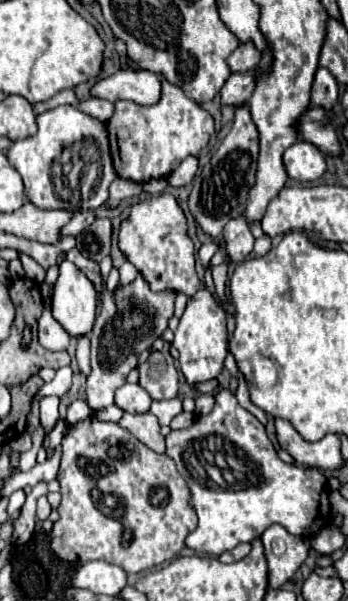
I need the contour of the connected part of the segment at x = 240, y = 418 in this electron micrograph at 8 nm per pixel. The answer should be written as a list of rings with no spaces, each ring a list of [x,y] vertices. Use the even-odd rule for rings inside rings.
[[[229,388],[217,392],[215,406],[209,414],[199,416],[185,430],[173,430],[165,438],[165,444],[167,456],[177,462],[179,474],[191,488],[199,524],[187,536],[185,544],[197,552],[221,556],[223,552],[233,550],[241,542],[257,540],[271,524],[281,524],[287,532],[295,536],[313,536],[321,526],[329,524],[331,506],[327,478],[317,468],[305,468],[283,462],[277,456],[265,432],[265,426],[251,412],[239,406],[235,394]],[[209,434],[219,434],[233,442],[237,448],[241,448],[249,460],[255,460],[259,464],[261,478],[249,478],[249,484],[239,482],[237,488],[223,488],[215,484],[207,476],[205,468],[201,468],[201,440]]]

